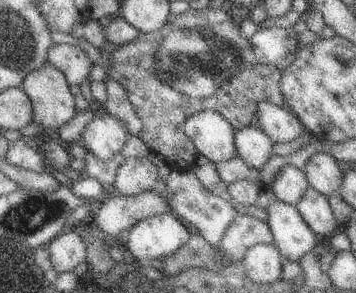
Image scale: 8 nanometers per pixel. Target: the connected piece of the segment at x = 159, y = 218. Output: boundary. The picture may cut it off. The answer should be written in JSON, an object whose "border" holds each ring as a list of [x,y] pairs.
{"border":[[[170,213],[163,215],[154,215],[153,217],[141,220],[136,226],[133,226],[126,232],[127,247],[134,258],[149,263],[154,259],[165,259],[172,255],[178,248],[182,248],[190,240],[190,231],[182,224],[180,219],[174,218]]]}

